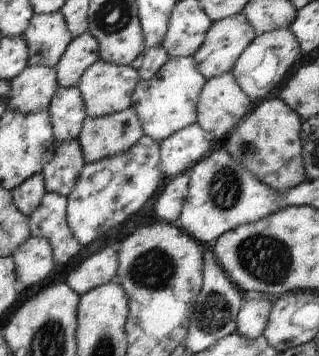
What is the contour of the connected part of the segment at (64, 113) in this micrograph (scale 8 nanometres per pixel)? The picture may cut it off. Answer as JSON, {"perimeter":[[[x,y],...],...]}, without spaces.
{"perimeter":[[[58,87],[47,109],[56,141],[68,142],[79,137],[87,114],[78,87]]]}

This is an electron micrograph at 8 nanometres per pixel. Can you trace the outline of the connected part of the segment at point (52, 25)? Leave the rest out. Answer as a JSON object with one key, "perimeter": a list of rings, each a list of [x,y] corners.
{"perimeter":[[[60,11],[34,15],[22,36],[28,45],[28,67],[44,65],[53,69],[73,39]]]}

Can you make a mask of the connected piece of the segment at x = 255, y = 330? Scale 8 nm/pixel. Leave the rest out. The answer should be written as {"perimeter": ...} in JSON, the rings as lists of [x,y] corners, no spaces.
{"perimeter":[[[266,298],[248,300],[237,314],[236,333],[250,340],[262,336],[272,307],[272,301]]]}

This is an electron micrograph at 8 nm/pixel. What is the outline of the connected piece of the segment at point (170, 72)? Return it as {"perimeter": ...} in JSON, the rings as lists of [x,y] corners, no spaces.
{"perimeter":[[[172,57],[152,78],[140,79],[133,90],[130,107],[138,115],[144,134],[160,142],[176,131],[197,122],[197,102],[207,78],[196,70],[194,57]]]}

